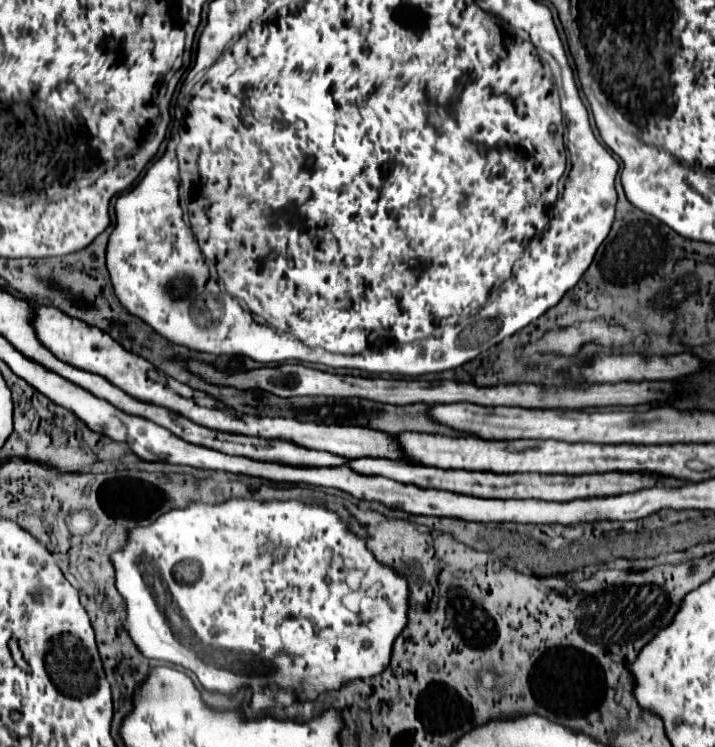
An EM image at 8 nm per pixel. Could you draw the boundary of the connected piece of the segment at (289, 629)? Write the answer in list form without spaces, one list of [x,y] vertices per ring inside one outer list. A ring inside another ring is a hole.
[[[233,498],[213,506],[193,502],[187,508],[161,514],[151,526],[129,530],[125,548],[115,552],[111,562],[117,572],[117,590],[127,604],[123,626],[141,654],[145,658],[191,668],[203,688],[219,690],[223,694],[233,694],[237,688],[251,684],[253,710],[269,708],[273,704],[293,704],[293,696],[287,690],[297,686],[301,686],[307,698],[313,700],[325,690],[341,688],[347,680],[381,674],[389,664],[393,640],[407,624],[407,580],[397,576],[393,568],[379,564],[365,548],[365,540],[351,534],[347,524],[343,524],[335,512],[297,500],[257,502]],[[345,558],[351,558],[355,568],[363,570],[367,576],[377,574],[375,578],[369,578],[373,580],[369,584],[377,586],[379,582],[381,588],[381,592],[365,592],[369,596],[367,608],[365,604],[359,604],[357,612],[343,604],[343,598],[351,594],[351,588],[345,584],[349,572],[343,564]]]

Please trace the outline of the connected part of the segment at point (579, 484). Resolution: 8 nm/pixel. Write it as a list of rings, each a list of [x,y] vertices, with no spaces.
[[[357,458],[347,464],[359,474],[379,474],[391,478],[401,484],[415,484],[419,488],[435,488],[449,490],[455,494],[469,494],[479,498],[537,498],[549,502],[569,502],[575,498],[591,498],[591,496],[617,496],[625,492],[635,492],[641,488],[657,486],[653,476],[641,474],[619,474],[619,472],[603,472],[603,474],[495,474],[495,472],[471,472],[471,470],[441,470],[431,466],[413,464],[407,460],[385,460],[385,458]]]

